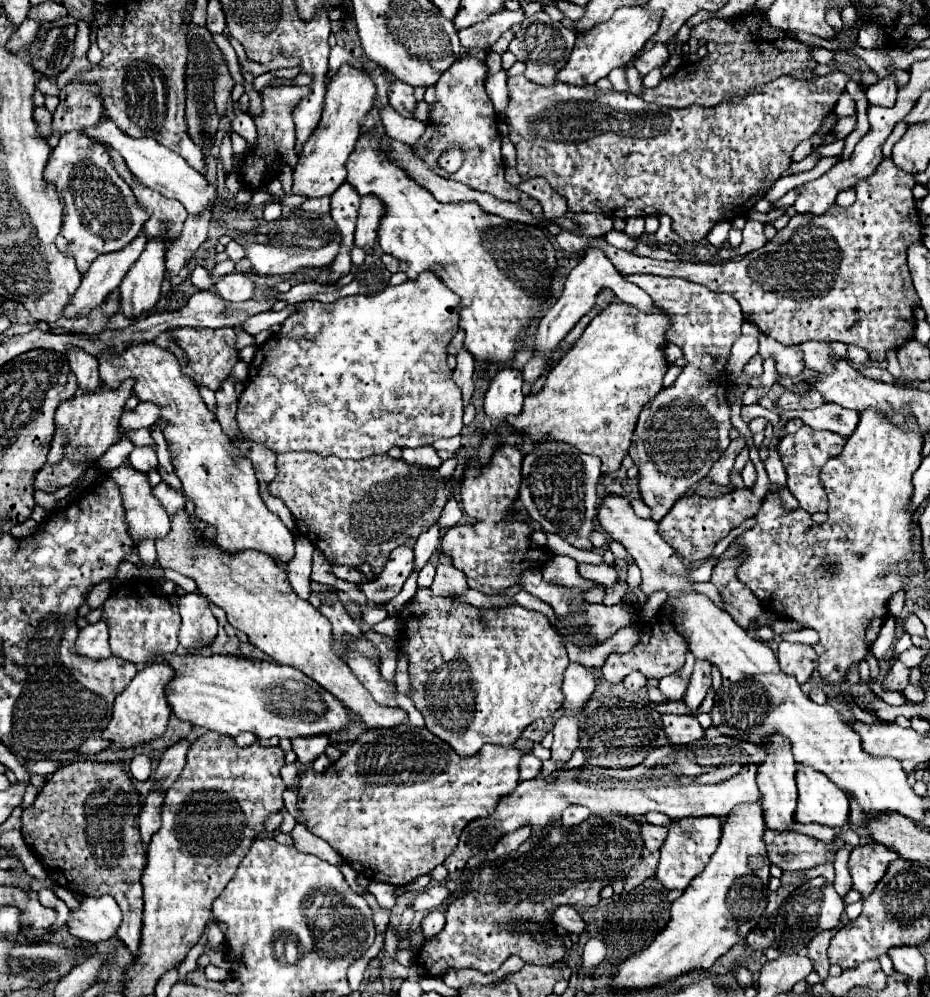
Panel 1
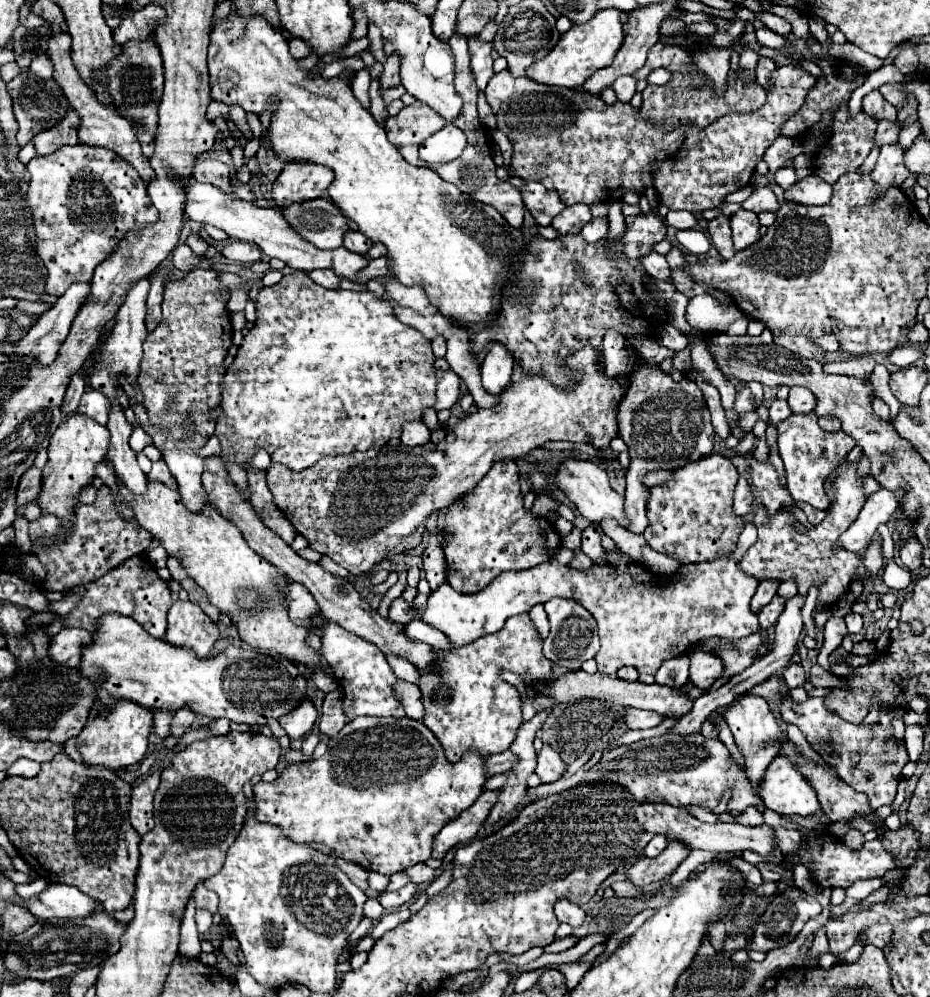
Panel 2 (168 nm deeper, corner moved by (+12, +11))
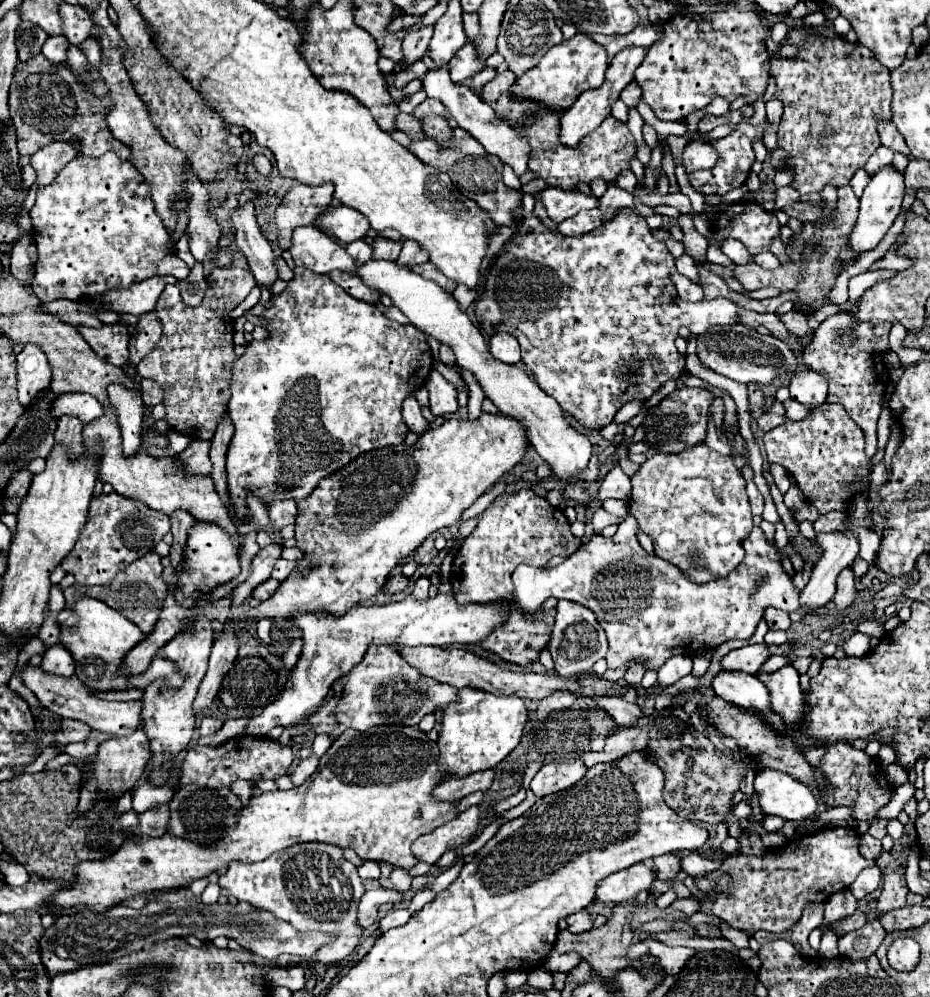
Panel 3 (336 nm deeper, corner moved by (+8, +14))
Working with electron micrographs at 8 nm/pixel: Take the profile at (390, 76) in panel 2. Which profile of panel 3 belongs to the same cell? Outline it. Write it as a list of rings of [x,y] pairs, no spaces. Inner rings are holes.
[[[423,26],[419,30],[413,30],[403,40],[403,52],[405,58],[401,60],[403,66],[411,66],[413,62],[421,60],[429,50],[429,40],[433,36],[433,26]]]

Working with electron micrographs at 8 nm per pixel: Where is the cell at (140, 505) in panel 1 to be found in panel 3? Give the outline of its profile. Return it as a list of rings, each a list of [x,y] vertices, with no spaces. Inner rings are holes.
[[[119,384],[107,388],[111,404],[117,408],[119,426],[123,434],[123,450],[127,456],[135,454],[141,444],[141,422],[143,422],[143,400],[141,390],[127,390]]]

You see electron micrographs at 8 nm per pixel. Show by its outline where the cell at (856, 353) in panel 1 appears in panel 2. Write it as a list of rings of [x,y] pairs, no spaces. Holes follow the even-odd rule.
[[[825,333],[821,339],[815,339],[815,343],[819,343],[825,351],[839,351],[839,339],[833,333]]]

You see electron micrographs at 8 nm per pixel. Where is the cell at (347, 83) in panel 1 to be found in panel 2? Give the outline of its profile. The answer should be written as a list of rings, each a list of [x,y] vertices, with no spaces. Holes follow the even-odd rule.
[[[287,161],[273,183],[273,201],[283,207],[293,201],[323,197],[331,181],[333,171],[329,167],[309,161]]]

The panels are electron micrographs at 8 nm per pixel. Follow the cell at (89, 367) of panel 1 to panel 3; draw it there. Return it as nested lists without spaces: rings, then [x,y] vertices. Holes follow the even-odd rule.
[[[75,416],[59,418],[57,432],[55,432],[55,442],[65,446],[67,456],[71,460],[81,458],[83,452],[85,452],[83,444],[81,444],[81,428],[83,428],[83,422],[79,422],[79,418],[75,418]]]

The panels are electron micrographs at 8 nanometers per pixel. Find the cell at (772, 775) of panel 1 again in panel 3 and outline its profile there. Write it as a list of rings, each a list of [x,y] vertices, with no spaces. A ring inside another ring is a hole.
[[[721,670],[711,680],[711,688],[729,704],[753,710],[771,710],[767,688],[751,674]]]

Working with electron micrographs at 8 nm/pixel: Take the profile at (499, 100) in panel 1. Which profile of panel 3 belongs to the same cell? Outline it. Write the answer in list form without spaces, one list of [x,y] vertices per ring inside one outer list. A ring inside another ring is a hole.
[[[463,12],[463,26],[465,26],[465,34],[469,38],[469,42],[473,42],[479,34],[479,18],[477,12]]]

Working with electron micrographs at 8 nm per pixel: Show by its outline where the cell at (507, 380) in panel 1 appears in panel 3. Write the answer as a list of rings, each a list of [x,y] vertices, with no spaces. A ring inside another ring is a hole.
[[[499,332],[495,336],[491,336],[491,342],[489,342],[489,352],[505,362],[505,364],[517,364],[521,362],[521,354],[519,354],[519,342],[515,336],[507,334],[507,332]]]

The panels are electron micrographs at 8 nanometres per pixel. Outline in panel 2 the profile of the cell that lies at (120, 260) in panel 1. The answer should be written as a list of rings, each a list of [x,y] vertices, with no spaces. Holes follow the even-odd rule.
[[[73,283],[63,295],[57,297],[57,301],[37,319],[37,323],[27,331],[25,337],[21,337],[15,345],[13,345],[13,353],[17,355],[33,355],[41,365],[49,365],[55,359],[55,351],[59,351],[59,345],[63,343],[63,339],[69,333],[71,321],[75,319],[79,307],[83,305],[83,301],[89,297],[91,293],[91,285],[89,283]]]

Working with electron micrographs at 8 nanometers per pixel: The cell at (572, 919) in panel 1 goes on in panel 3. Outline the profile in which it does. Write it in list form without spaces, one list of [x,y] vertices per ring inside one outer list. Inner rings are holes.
[[[581,910],[581,912],[575,912],[575,914],[571,914],[569,918],[567,918],[567,924],[569,924],[569,932],[573,932],[573,934],[579,934],[579,932],[587,932],[587,930],[591,930],[593,928],[593,920],[591,920],[591,916],[589,916],[589,912],[587,910]]]

